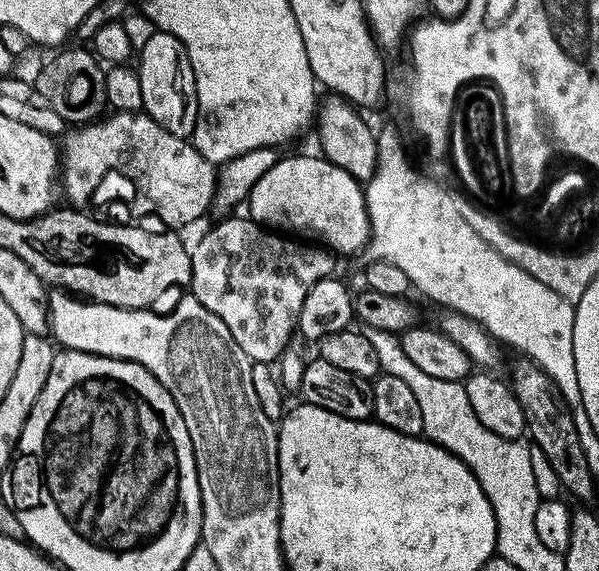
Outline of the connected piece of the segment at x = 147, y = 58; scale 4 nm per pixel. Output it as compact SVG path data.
M158 29L150 37L150 41L138 50L138 59L139 57L138 74L142 87L143 110L170 133L188 139L196 128L198 97L194 69L182 41Z

